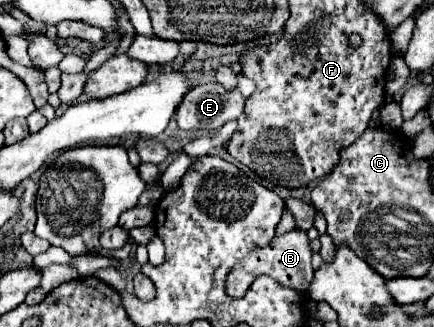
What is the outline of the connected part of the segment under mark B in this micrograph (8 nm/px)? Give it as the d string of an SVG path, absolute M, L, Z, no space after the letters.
M293 230L289 234L283 234L279 238L273 238L269 242L269 246L261 248L259 252L253 252L249 254L241 264L237 264L233 268L233 272L229 274L227 278L227 292L233 296L243 296L245 290L249 288L251 280L259 274L267 274L271 278L275 278L279 284L283 286L289 286L289 288L295 288L299 292L303 292L305 296L309 294L309 286L311 286L311 280L313 280L313 264L311 264L311 258L313 258L313 250L309 246L309 238L305 232L299 232L299 230Z

